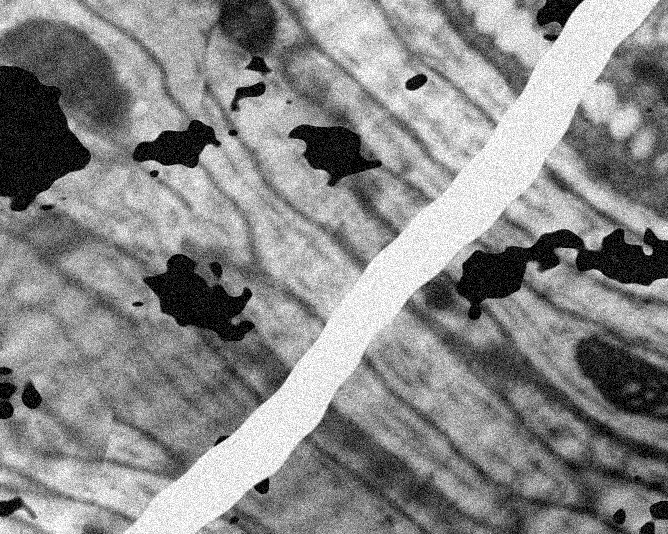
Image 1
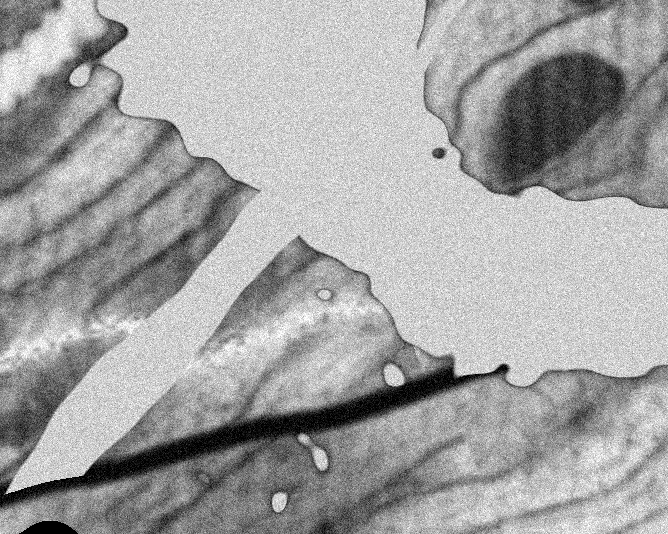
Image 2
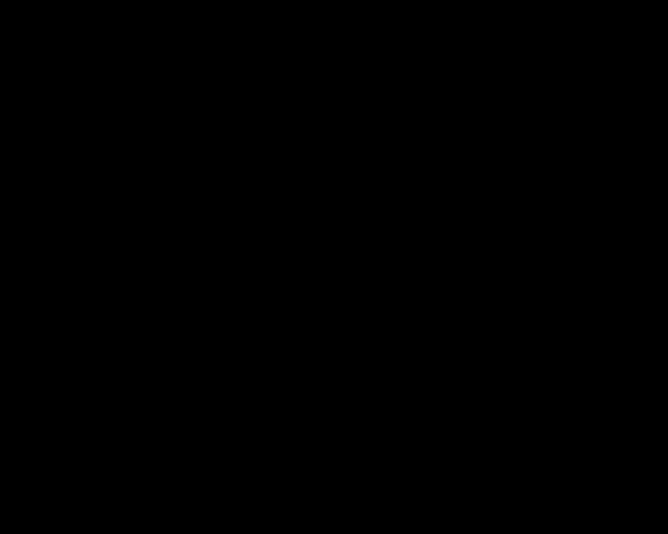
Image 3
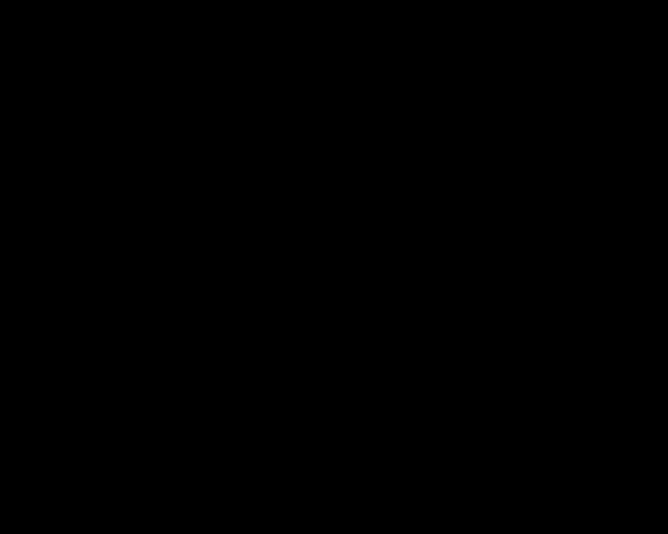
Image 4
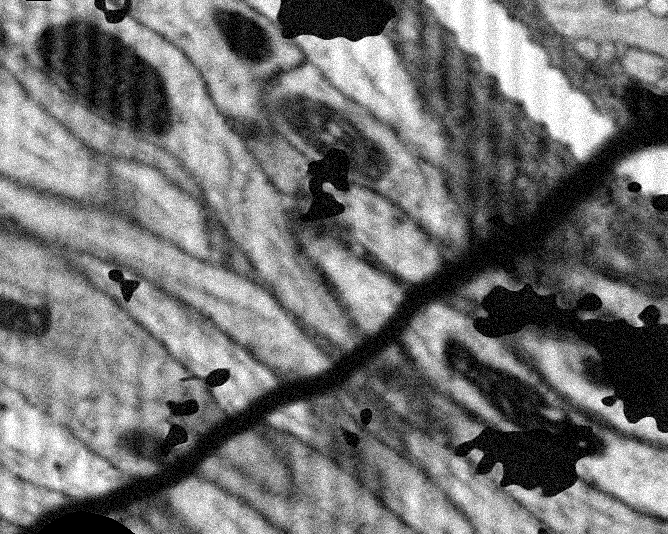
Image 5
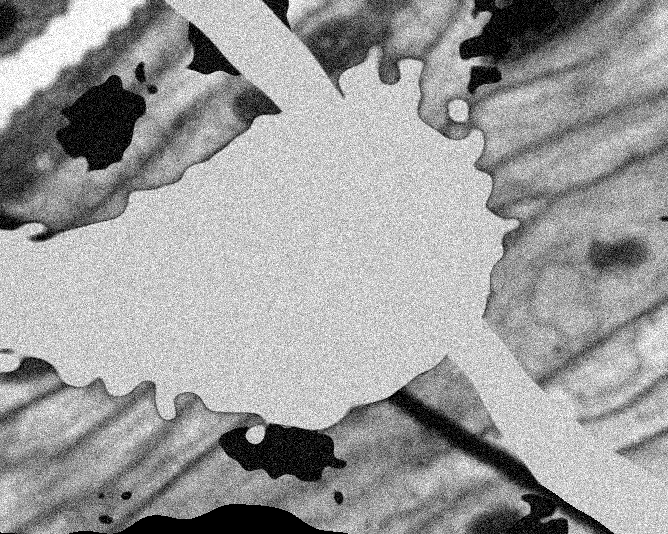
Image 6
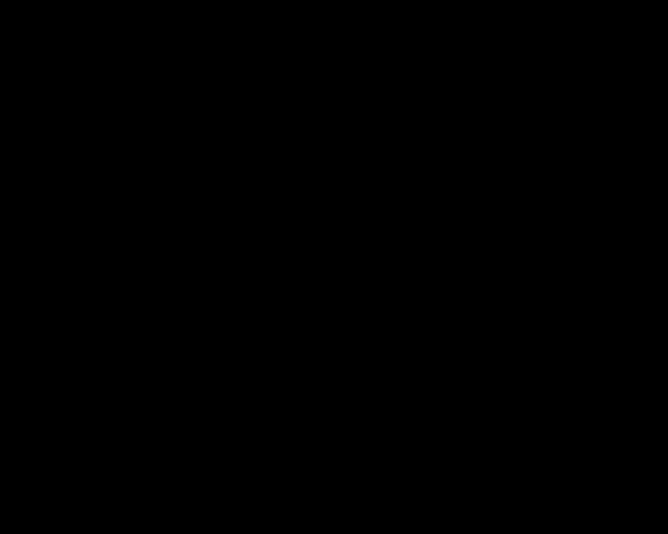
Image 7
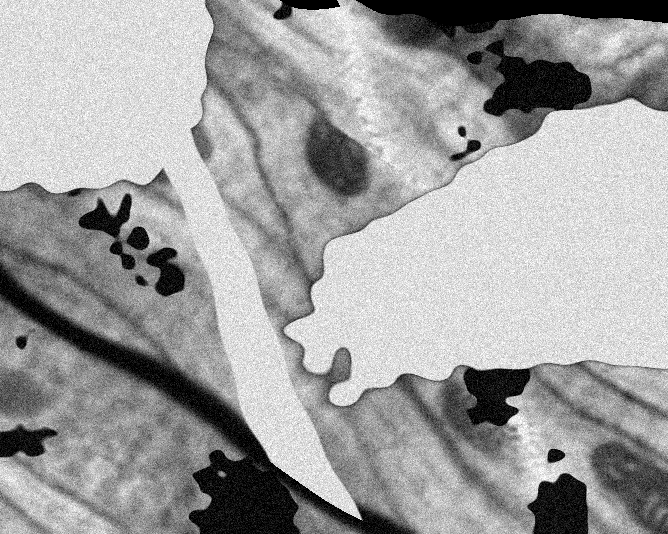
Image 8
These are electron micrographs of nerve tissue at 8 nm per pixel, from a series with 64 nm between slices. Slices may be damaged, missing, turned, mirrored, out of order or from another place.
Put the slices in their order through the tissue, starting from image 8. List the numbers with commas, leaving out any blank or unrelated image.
8, 1, 2, 6, 5

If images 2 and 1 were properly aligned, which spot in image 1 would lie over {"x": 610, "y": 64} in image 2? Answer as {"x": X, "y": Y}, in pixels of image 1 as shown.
{"x": 15, "y": 26}

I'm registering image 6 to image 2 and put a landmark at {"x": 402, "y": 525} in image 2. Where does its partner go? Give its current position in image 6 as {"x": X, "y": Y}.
{"x": 416, "y": 483}

